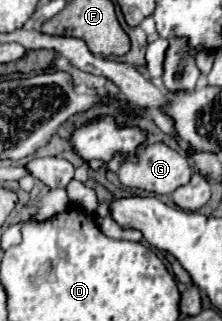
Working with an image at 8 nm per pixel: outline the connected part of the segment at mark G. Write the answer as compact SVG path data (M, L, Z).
M154 143L140 151L138 163L124 161L118 171L118 179L126 187L166 195L192 179L192 165L166 143Z

